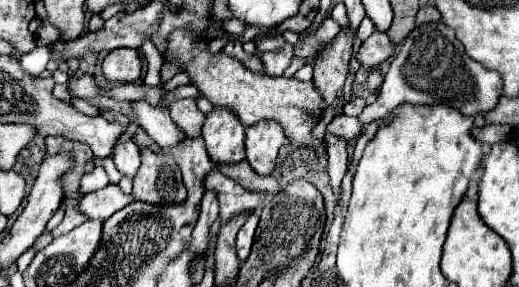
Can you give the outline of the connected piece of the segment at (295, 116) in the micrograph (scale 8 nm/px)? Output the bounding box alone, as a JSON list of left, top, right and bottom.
[164,30,326,158]

